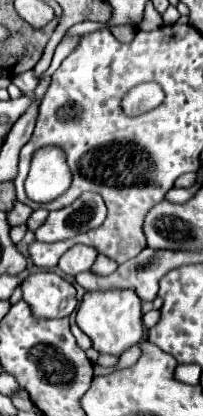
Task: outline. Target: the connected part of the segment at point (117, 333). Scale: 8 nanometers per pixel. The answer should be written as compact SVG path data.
M97 290L85 292L77 308L77 326L93 340L93 348L101 354L121 354L123 350L139 344L141 328L141 298L133 290Z

